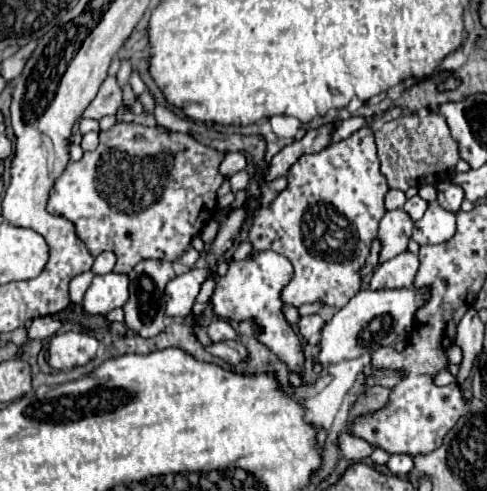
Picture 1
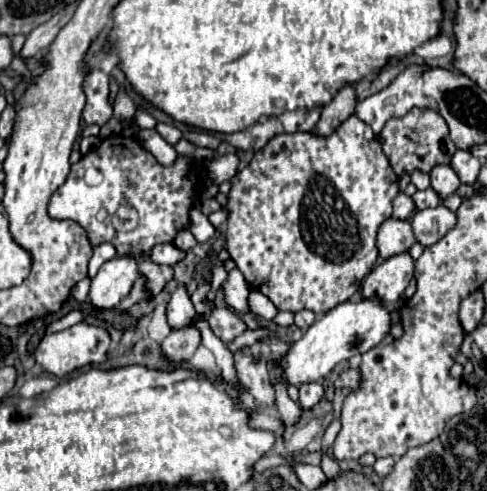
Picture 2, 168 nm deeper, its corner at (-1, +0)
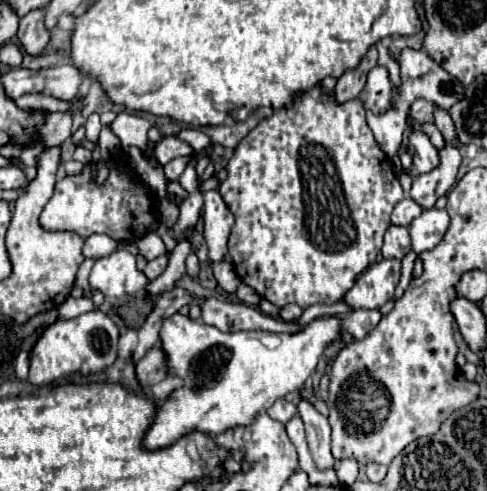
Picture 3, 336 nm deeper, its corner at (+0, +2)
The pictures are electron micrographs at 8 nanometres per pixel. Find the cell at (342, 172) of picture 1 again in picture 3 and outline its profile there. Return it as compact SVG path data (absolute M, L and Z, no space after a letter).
M315 85L313 89L295 95L291 105L277 109L269 117L261 119L235 147L233 157L227 163L227 173L229 173L227 179L219 185L219 193L225 199L231 213L235 215L235 225L231 229L231 235L229 235L229 255L233 259L235 273L241 277L243 283L253 287L259 295L263 295L265 299L269 299L277 307L283 307L287 303L297 303L301 309L305 309L313 303L325 303L325 305L337 303L345 295L345 291L349 291L353 287L357 275L361 275L371 263L375 263L377 255L381 253L383 235L385 235L387 227L391 225L391 221L389 221L391 211L405 197L405 193L399 185L399 179L393 173L391 159L379 149L379 145L377 145L377 141L375 141L375 137L365 121L363 103L359 99L337 103L335 93L329 93L329 97L325 101L321 85Z

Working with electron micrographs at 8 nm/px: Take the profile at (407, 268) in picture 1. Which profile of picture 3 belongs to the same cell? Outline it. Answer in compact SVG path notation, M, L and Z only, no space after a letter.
M383 259L379 263L373 263L357 277L355 285L339 301L345 301L351 309L379 309L393 297L399 275L399 259Z

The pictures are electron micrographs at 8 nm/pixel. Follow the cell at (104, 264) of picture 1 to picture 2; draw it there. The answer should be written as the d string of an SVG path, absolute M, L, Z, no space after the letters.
M110 243L98 245L98 247L94 249L94 255L92 255L90 265L88 265L88 275L90 275L90 279L98 273L100 265L104 265L106 261L110 261L110 259L114 259L114 257L116 257L116 249L114 249Z

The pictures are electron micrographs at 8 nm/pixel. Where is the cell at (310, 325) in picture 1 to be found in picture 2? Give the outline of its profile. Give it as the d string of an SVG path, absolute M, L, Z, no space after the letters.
M298 311L298 313L296 313L296 321L294 321L294 325L296 325L298 329L306 331L314 321L316 321L316 315L314 315L312 311Z

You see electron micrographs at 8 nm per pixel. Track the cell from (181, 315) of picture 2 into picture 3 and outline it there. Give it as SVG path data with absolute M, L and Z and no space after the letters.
M171 315L165 319L161 327L161 347L167 357L167 373L175 375L183 381L183 385L175 391L171 391L165 401L157 407L157 413L143 437L143 449L155 451L173 445L183 435L189 435L193 431L207 433L211 437L235 429L239 425L251 425L255 417L263 411L267 411L277 399L285 397L291 391L299 391L305 381L315 371L315 365L319 357L323 355L323 349L337 339L341 333L341 325L337 319L317 319L309 323L299 333L269 333L269 331L237 331L237 333L221 333L219 329L197 323L185 315Z

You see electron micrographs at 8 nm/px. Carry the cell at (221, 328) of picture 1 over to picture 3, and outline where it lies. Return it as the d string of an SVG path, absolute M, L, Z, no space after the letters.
M205 297L201 303L201 317L207 325L217 327L219 331L245 331L245 329L263 329L263 331L299 331L305 325L301 323L283 323L281 319L267 317L263 311L257 311L245 303L227 303L215 297Z

